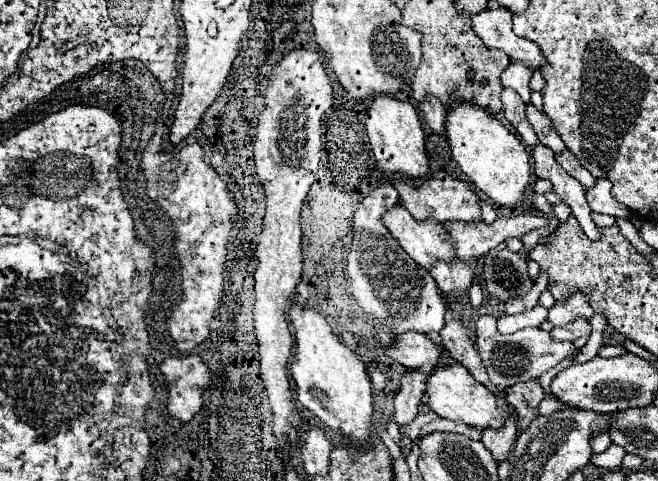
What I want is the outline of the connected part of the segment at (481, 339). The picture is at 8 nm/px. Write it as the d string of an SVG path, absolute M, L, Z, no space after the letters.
M481 315L477 319L475 343L483 359L483 365L489 373L489 379L503 391L511 383L537 379L549 369L553 369L557 363L561 363L563 359L573 359L579 353L571 343L555 343L547 331L541 331L537 327L527 327L511 335L501 335L495 329L495 317L489 317L489 315Z

